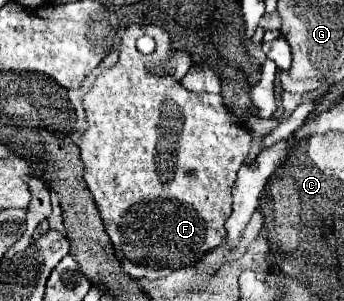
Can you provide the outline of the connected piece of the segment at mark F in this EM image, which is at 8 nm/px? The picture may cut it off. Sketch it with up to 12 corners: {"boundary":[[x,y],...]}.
{"boundary":[[131,24],[83,98],[123,272],[223,244],[249,130]]}

